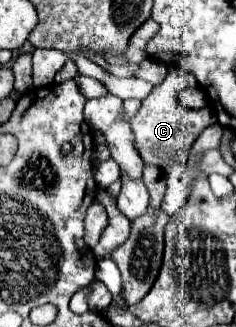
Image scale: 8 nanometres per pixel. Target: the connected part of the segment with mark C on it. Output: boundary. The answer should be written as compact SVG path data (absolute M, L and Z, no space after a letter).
M165 78L159 86L151 90L151 94L143 100L141 108L137 110L137 114L131 118L131 128L137 138L137 148L145 164L155 164L159 168L165 168L165 160L171 152L177 152L179 148L191 150L197 136L207 126L217 122L211 106L205 106L199 110L185 110L177 102L177 94L183 90L183 86L189 86L189 82L195 86L195 78Z

